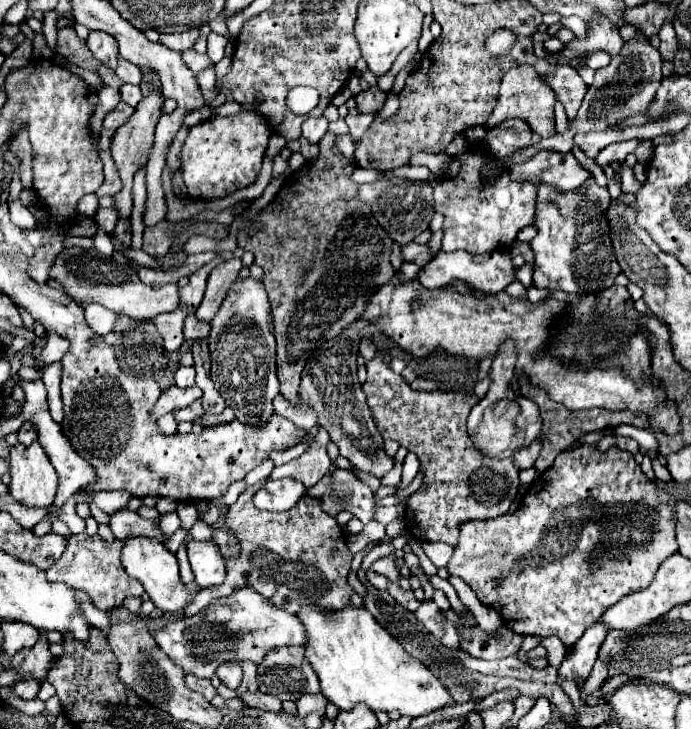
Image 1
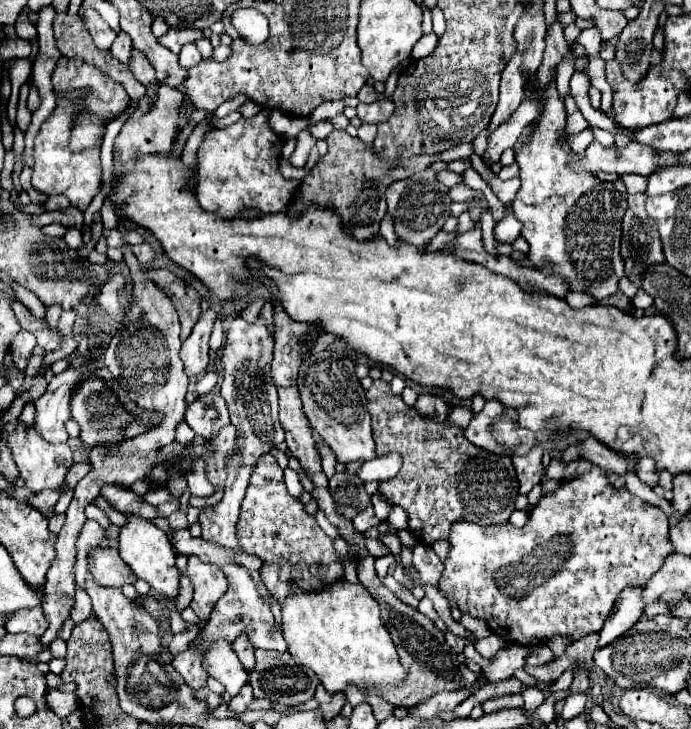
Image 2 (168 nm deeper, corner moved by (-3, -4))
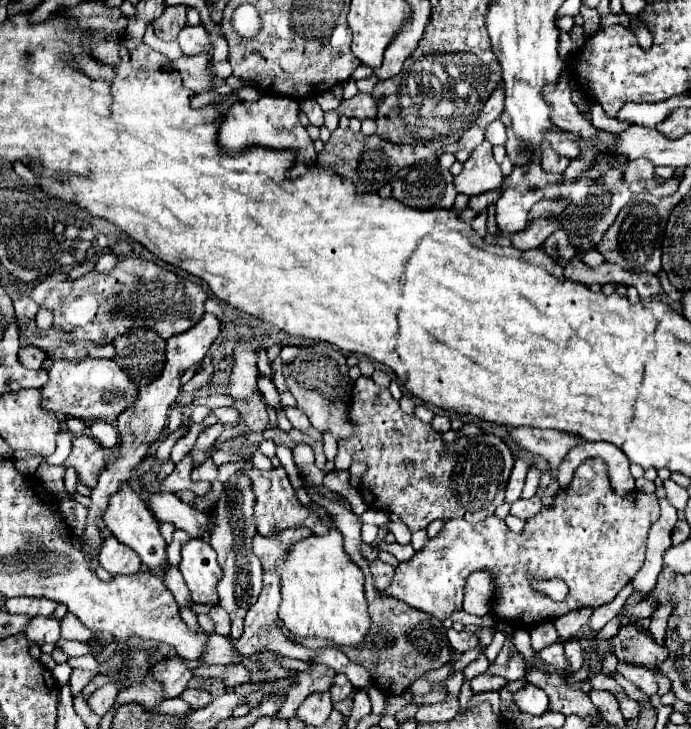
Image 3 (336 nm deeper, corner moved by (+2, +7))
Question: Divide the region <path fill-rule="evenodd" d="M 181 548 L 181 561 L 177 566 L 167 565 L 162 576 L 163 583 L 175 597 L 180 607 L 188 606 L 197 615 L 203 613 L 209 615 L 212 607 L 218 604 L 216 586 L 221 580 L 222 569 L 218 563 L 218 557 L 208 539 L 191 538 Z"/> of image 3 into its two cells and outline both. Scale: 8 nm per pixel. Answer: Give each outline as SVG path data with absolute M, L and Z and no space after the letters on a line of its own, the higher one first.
M192 537L182 547L178 567L189 589L190 599L195 604L214 607L218 604L216 586L223 574L217 553L208 539L203 538Z
M167 565L164 572L162 576L163 583L165 583L167 589L173 594L175 601L178 602L180 607L188 606L188 608L193 609L197 615L201 613L205 615L210 614L212 606L195 604L192 602L192 599L190 599L189 589L187 589L179 567Z

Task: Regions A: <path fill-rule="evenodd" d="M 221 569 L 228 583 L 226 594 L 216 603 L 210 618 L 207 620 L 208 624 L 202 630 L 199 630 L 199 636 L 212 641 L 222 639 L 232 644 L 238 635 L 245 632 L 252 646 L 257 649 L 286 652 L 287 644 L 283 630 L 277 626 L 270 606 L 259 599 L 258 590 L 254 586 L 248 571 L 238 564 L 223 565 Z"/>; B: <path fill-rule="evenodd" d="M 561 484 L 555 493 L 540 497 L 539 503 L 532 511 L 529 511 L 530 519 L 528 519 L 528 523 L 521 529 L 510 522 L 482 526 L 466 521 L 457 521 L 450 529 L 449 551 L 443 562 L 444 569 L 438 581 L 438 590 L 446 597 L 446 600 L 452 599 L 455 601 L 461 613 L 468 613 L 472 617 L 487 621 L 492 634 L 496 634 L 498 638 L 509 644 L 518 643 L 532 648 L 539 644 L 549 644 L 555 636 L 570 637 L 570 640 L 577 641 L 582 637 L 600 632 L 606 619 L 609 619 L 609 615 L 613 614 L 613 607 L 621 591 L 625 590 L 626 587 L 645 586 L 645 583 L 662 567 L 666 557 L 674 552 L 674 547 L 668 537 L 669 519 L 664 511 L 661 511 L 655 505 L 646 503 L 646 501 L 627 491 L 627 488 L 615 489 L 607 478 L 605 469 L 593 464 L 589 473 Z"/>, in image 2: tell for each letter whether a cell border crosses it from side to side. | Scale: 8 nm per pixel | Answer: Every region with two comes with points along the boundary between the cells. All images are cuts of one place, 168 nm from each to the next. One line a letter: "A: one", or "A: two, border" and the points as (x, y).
A: one
B: one

